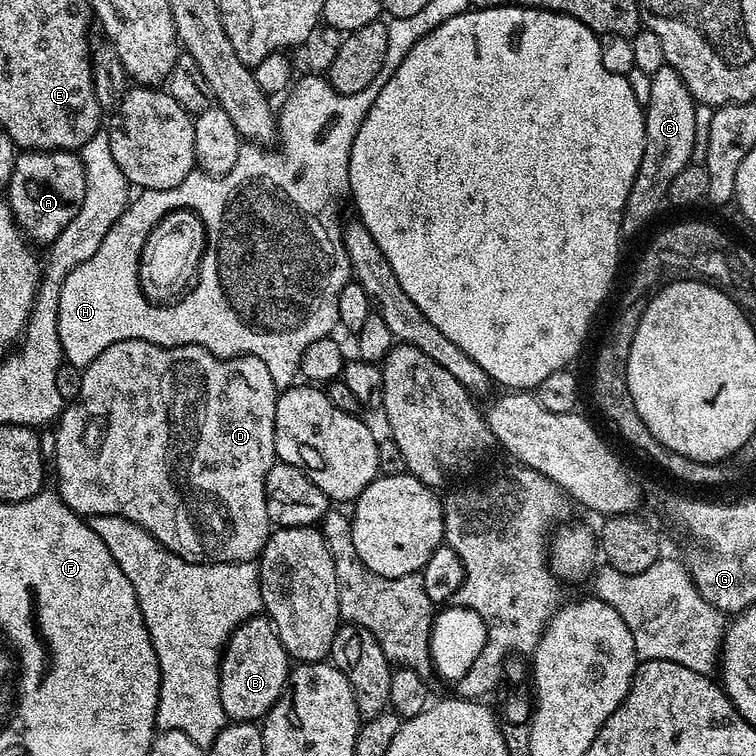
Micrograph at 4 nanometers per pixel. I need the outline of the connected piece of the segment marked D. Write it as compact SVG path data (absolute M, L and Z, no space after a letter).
M129 338L126 342L114 342L114 346L106 346L106 350L102 350L102 354L98 354L98 358L94 358L94 362L90 362L82 369L80 373L82 378L82 386L78 390L75 400L71 401L65 407L64 411L58 417L56 428L56 484L58 495L66 506L70 506L81 516L87 518L90 516L121 516L130 522L134 522L138 526L142 526L147 532L156 539L159 544L165 544L174 554L178 554L178 558L182 558L186 562L194 562L195 564L234 564L237 562L252 562L259 557L264 551L264 544L270 535L270 521L266 514L266 474L270 474L270 466L277 463L276 458L276 439L274 438L274 418L276 417L276 398L278 389L274 378L270 378L270 370L266 370L266 362L262 362L253 356L230 356L222 357L210 354L210 350L206 350L197 344L183 344L182 346L162 346L154 342L146 342L145 340L134 340Z

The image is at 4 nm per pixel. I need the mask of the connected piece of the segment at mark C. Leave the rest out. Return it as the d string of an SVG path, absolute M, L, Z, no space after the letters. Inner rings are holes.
M661 63L657 72L651 73L650 102L644 105L644 125L646 126L646 142L642 162L638 166L638 174L634 178L634 186L630 186L628 201L624 207L623 231L636 232L656 211L660 203L665 203L670 182L687 164L693 163L696 152L694 138L694 110L697 101L693 100L686 82L670 65Z

